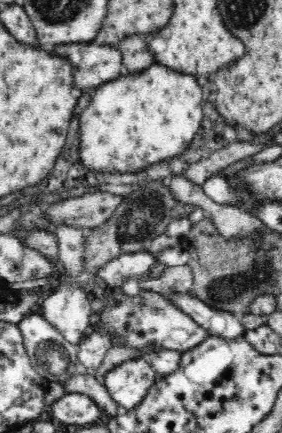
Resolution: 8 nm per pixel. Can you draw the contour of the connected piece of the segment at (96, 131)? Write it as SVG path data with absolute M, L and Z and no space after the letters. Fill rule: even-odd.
M152 64L152 66L146 68L144 72L120 76L118 80L108 82L106 86L100 86L98 90L94 90L92 100L90 100L90 106L86 106L84 112L82 112L82 116L80 116L80 136L82 136L82 144L80 144L79 158L82 160L81 164L86 168L90 168L93 172L136 172L142 170L142 168L146 168L146 166L152 166L152 164L156 164L156 162L162 162L162 160L166 159L175 159L178 154L182 154L182 152L187 149L187 146L190 146L190 142L195 138L196 132L201 128L200 125L204 114L202 98L202 86L200 86L194 74L182 74L167 66L162 66L162 64Z

